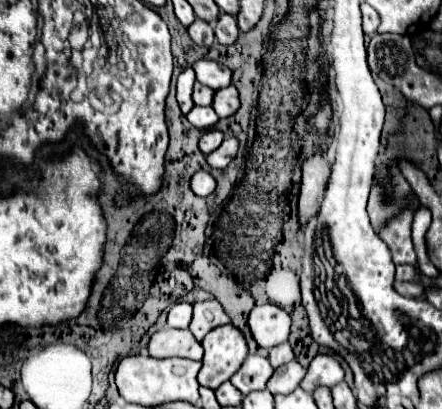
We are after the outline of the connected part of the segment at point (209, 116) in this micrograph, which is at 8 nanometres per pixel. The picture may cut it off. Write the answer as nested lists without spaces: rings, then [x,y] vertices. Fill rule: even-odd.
[[[193,107],[187,113],[187,119],[189,119],[191,125],[195,125],[199,129],[209,129],[209,127],[213,127],[219,121],[219,117],[213,111],[213,107]]]

